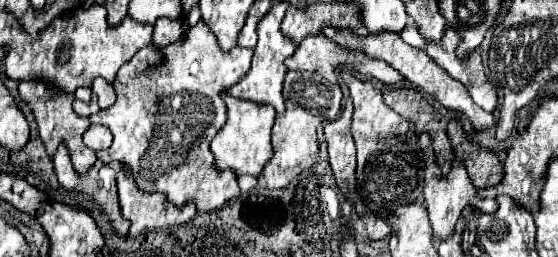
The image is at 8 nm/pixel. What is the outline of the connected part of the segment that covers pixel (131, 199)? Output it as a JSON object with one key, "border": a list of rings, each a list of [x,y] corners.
{"border":[[[127,167],[125,173],[117,175],[117,185],[119,185],[121,213],[131,223],[129,229],[131,239],[137,239],[141,233],[151,229],[185,225],[197,213],[195,205],[185,205],[183,209],[175,209],[175,205],[167,205],[167,201],[163,201],[163,197],[155,193],[153,195],[139,193]]]}

